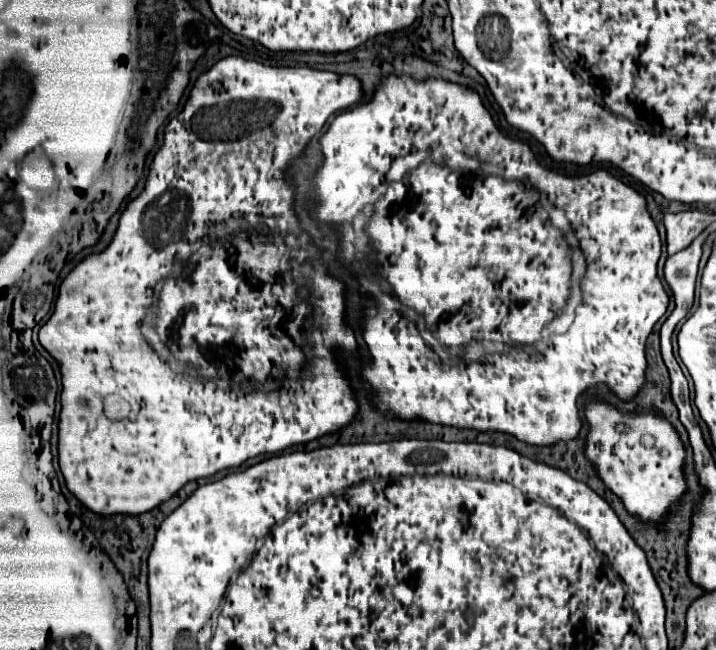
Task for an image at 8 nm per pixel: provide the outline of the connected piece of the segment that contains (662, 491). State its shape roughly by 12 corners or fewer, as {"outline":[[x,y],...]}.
{"outline":[[588,402],[586,456],[642,522],[686,492],[658,412]]}

